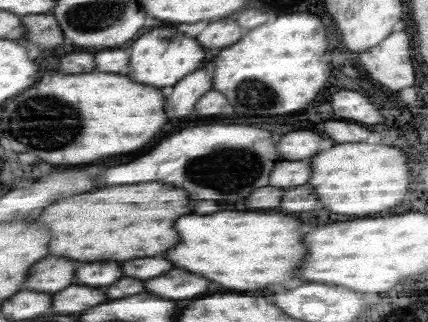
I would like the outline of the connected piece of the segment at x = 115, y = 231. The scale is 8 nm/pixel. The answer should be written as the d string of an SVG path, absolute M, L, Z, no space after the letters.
M162 183L104 187L48 205L36 217L36 223L46 225L52 237L50 255L74 261L128 261L134 257L154 257L172 249L178 243L172 223L188 213L188 201L184 189Z

